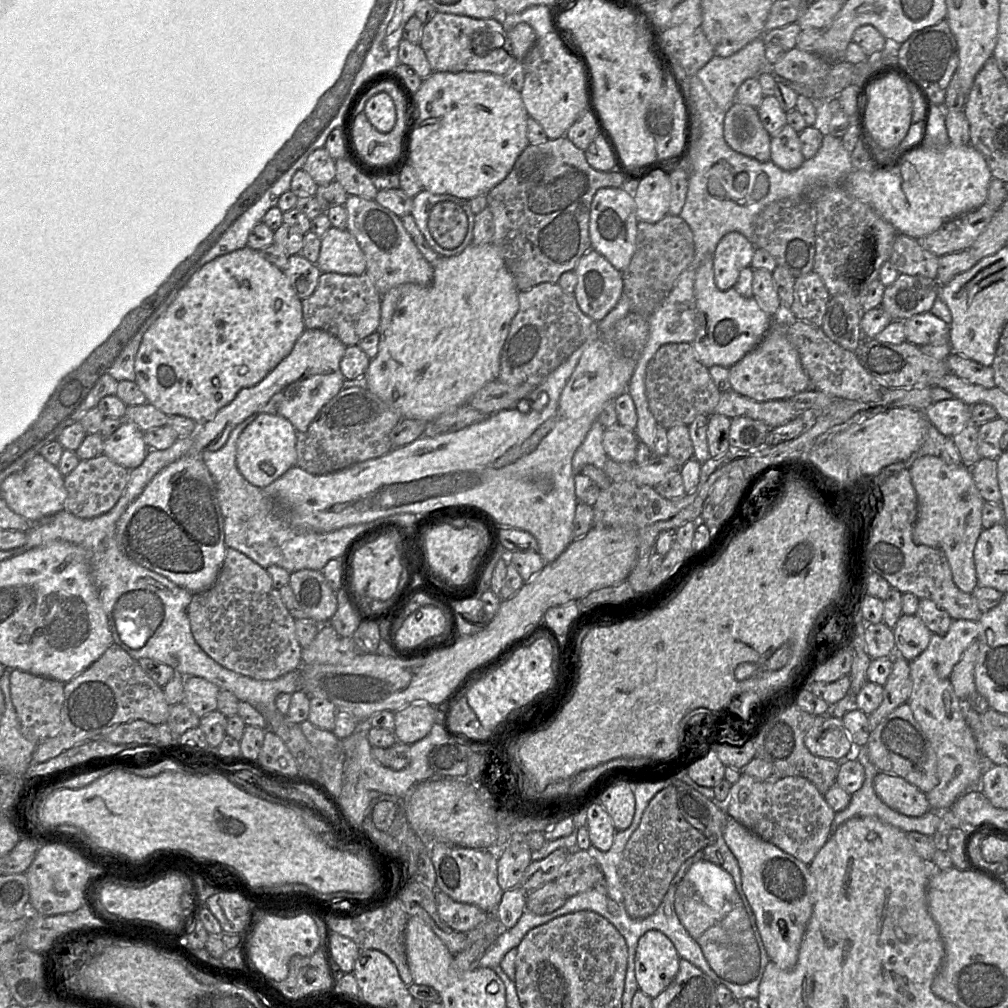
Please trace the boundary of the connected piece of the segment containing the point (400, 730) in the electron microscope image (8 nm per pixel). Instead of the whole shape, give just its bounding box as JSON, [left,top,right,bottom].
[395,703,435,745]

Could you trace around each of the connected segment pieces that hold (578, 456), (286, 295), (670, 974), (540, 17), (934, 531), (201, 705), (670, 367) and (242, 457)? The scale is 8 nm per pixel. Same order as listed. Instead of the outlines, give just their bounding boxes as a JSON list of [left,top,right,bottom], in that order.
[[572,421,608,474],[135,246,305,424],[635,930,680,998],[501,5,557,38],[909,455,984,594],[184,676,220,717],[645,343,721,429],[236,413,298,488]]

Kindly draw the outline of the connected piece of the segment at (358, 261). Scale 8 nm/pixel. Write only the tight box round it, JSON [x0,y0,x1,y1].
[316,226,366,275]

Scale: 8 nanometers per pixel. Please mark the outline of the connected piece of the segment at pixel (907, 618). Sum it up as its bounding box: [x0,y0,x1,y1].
[893,614,932,662]

